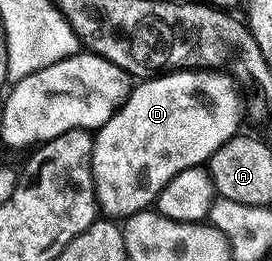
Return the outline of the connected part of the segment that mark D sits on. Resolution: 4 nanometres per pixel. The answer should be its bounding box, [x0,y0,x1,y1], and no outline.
[90,69,244,220]

